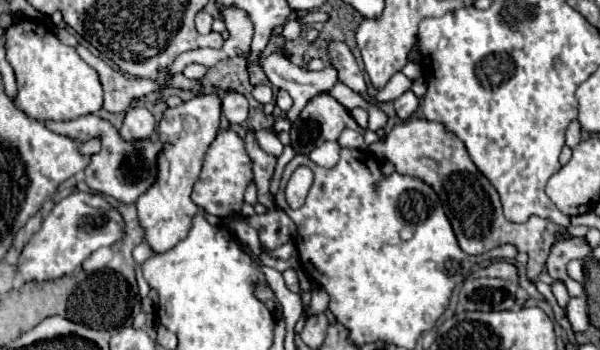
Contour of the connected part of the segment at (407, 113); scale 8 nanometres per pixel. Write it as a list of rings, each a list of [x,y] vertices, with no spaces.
[[[406,91],[404,95],[400,95],[394,101],[394,107],[396,107],[396,115],[402,121],[406,121],[406,119],[410,119],[416,113],[416,109],[418,109],[418,97],[412,91]]]

